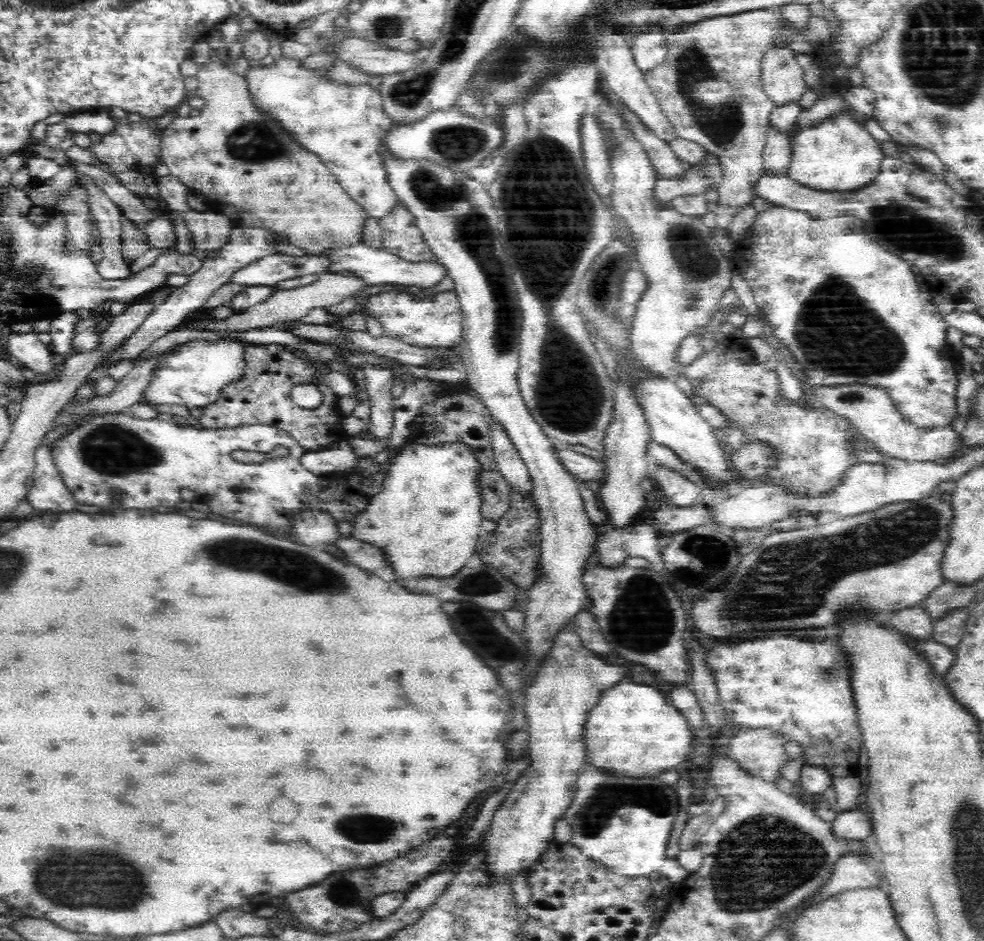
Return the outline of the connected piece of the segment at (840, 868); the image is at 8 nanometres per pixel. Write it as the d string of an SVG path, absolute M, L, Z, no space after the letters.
M844 856L836 863L835 873L831 876L831 880L814 895L813 901L820 902L822 898L828 898L843 890L881 885L881 874L875 870L874 866L864 865L864 861L860 861L858 857Z

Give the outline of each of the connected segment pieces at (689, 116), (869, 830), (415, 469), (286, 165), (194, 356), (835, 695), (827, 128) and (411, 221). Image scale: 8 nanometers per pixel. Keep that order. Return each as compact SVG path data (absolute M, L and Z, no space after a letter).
M763 9L682 26L678 32L665 34L666 61L643 74L679 137L704 146L721 162L723 179L716 187L718 210L715 212L715 221L718 227L725 230L732 224L734 216L758 197L756 187L762 178L762 150L766 143L765 134L768 132L766 122L775 107L763 91L760 58L769 47L774 46L774 39L786 33L781 20L783 19L777 9Z
M844 810L837 813L836 820L831 822L834 832L844 838L864 840L873 833L872 815L860 810Z
M406 442L403 449L395 456L393 461L390 461L387 467L384 490L380 491L380 494L376 498L372 498L367 510L364 510L356 518L352 536L381 551L382 558L385 559L385 565L388 565L388 569L392 570L392 576L394 576L396 582L422 581L427 580L427 578L432 578L432 580L451 580L451 578L458 576L460 570L466 567L472 556L477 553L482 535L481 525L483 518L481 517L479 487L476 484L476 478L478 478L476 470L478 470L478 463L476 463L476 459L472 457L472 453L464 445L447 444L444 446L428 447Z
M214 60L209 66L202 66L202 69L196 75L198 78L198 88L193 94L202 99L202 107L198 116L188 117L177 116L172 120L164 130L161 130L158 139L160 139L159 153L162 161L170 170L170 175L177 176L182 184L192 189L206 198L206 200L217 201L231 217L233 223L237 223L240 228L261 228L274 233L283 234L287 241L294 246L303 248L308 255L322 255L334 249L350 249L353 246L365 244L363 238L364 227L370 218L369 213L364 210L339 183L338 177L331 171L327 163L320 159L319 155L312 153L308 147L300 143L298 134L288 130L283 122L279 121L271 111L259 106L252 98L247 79L234 72L230 72L227 62L223 60Z
M196 341L184 345L177 353L161 362L154 371L152 382L145 390L145 404L156 406L184 406L201 408L217 403L225 386L242 381L250 373L247 370L246 344L238 341Z
M844 635L838 636L838 638L832 638L832 640L822 640L822 642L806 642L806 640L792 638L792 636L762 637L761 639L751 641L740 641L733 645L716 646L711 651L706 652L702 658L704 668L708 669L708 674L712 677L712 684L716 685L716 694L718 699L720 699L720 704L724 707L727 716L731 719L732 725L735 726L737 730L762 730L764 732L770 732L776 735L776 737L780 737L780 741L782 741L784 745L788 742L798 744L800 750L802 750L804 764L806 764L804 766L822 768L832 781L834 781L835 778L857 775L858 756L864 742L862 731L858 726L858 714L851 670L851 668L854 667L854 658L851 658L847 647L843 646L843 636Z
M838 115L830 120L824 119L814 127L804 127L791 137L792 155L787 170L788 180L794 181L801 188L812 189L822 193L858 192L872 184L879 172L880 161L885 157L876 140L863 128L861 116L854 119L852 115Z
M403 205L395 213L383 218L382 227L387 251L410 262L420 262L433 258L428 250L415 218Z

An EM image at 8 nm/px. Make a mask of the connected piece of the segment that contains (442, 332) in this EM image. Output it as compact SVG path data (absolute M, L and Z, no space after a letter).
M453 291L436 294L429 301L418 300L408 293L383 293L369 298L371 310L385 327L385 334L419 347L452 346L462 338L462 313Z

